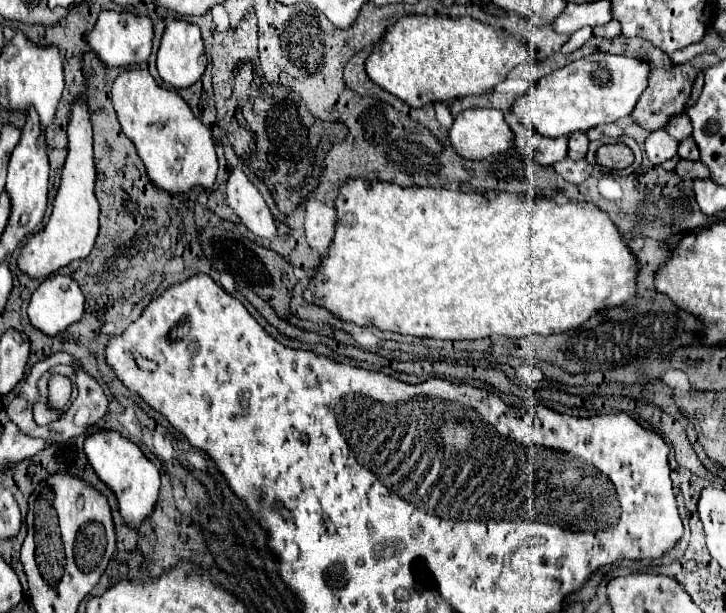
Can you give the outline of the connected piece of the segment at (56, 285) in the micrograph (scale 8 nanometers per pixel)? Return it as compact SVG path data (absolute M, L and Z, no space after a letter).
M54 274L46 278L32 294L28 318L34 328L56 336L84 314L84 294L70 276Z

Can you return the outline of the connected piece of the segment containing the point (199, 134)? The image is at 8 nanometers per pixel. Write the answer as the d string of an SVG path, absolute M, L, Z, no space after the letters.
M130 68L122 70L118 78L112 84L112 104L118 114L118 122L122 126L122 132L134 142L146 170L148 178L154 186L166 190L166 192L188 192L194 186L212 188L218 172L216 152L210 128L206 128L190 110L190 106L178 96L174 90L166 90L156 84L152 74L142 68Z

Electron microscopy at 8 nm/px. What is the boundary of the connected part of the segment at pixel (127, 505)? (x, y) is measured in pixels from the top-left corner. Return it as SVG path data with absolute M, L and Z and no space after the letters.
M118 432L90 434L84 442L84 450L98 478L114 492L118 500L118 512L124 524L132 530L138 530L140 524L152 514L154 504L156 504L156 496L160 490L158 468L142 454L142 450L134 442L122 438Z

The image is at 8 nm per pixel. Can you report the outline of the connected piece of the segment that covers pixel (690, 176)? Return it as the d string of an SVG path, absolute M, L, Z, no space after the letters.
M680 160L674 168L674 172L682 180L696 180L696 178L710 178L708 168L702 162L692 162L692 160Z

